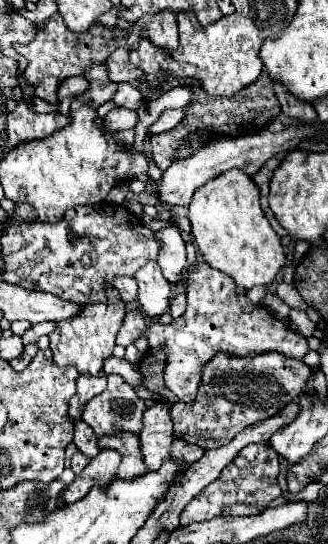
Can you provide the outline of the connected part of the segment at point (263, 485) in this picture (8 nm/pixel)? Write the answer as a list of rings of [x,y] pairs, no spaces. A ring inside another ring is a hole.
[[[251,444],[245,446],[239,452],[239,460],[231,462],[221,476],[211,482],[197,498],[193,498],[185,510],[181,512],[181,526],[189,526],[191,522],[203,522],[211,520],[215,516],[221,516],[229,506],[233,504],[245,504],[245,506],[255,506],[255,508],[267,508],[275,498],[281,496],[281,488],[277,482],[279,476],[279,454],[269,446],[269,444]]]

